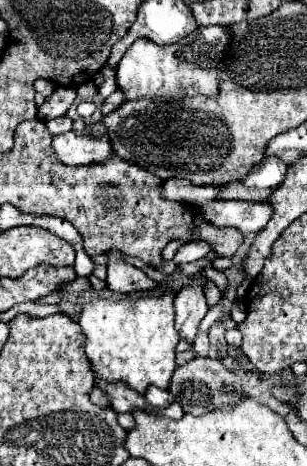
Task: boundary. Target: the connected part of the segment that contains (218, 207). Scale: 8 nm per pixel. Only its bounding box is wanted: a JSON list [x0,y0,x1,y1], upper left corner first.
[201,201,271,235]

